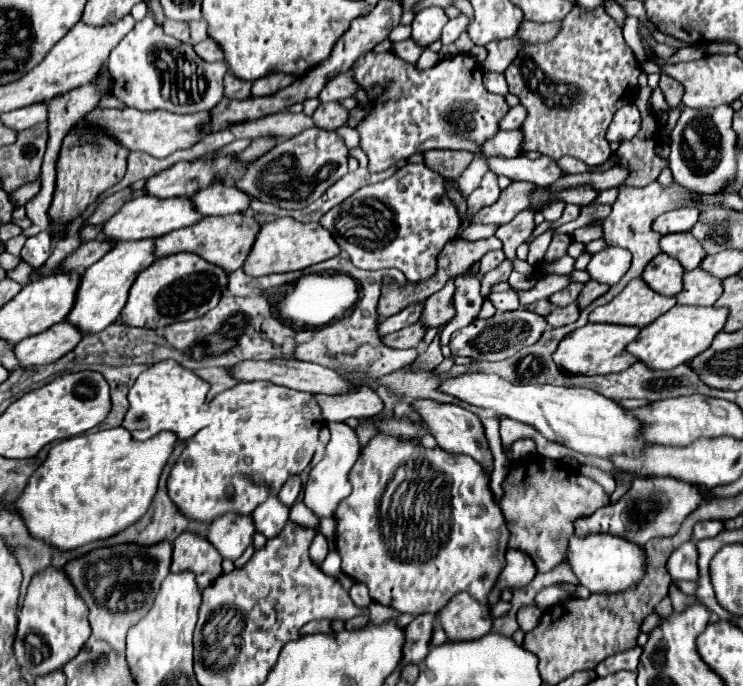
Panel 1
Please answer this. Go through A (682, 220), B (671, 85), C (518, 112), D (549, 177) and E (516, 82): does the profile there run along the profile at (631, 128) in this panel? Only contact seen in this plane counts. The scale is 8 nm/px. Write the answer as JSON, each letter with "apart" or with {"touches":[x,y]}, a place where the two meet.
{"A":"apart","B":"apart","C":"apart","D":"apart","E":{"touches":[612,119]}}

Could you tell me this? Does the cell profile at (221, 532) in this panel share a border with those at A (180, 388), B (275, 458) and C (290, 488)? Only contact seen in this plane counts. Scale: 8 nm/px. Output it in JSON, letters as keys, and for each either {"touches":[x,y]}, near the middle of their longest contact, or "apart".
{"A":"apart","B":{"touches":[227,513]},"C":"apart"}

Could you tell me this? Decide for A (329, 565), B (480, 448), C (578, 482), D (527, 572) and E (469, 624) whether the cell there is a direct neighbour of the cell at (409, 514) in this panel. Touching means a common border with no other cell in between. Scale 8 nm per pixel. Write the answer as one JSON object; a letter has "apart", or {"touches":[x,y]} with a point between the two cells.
{"A":{"touches":[340,559]},"B":{"touches":[465,455]},"C":{"touches":[506,525]},"D":{"touches":[497,577]},"E":{"touches":[467,594]}}

